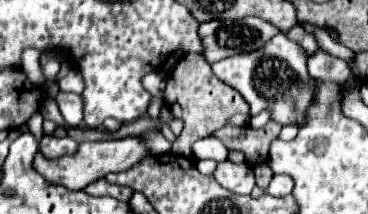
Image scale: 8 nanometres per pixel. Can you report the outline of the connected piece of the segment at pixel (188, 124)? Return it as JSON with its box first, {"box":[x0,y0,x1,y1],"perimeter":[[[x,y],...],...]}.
{"box":[165,53,249,156],"perimeter":[[[188,53],[183,55],[177,63],[169,80],[167,80],[167,88],[165,88],[165,104],[169,106],[171,114],[179,120],[183,120],[183,132],[177,138],[177,142],[173,144],[171,152],[179,154],[179,156],[191,156],[191,144],[199,138],[207,138],[211,132],[227,126],[229,118],[235,114],[249,114],[249,104],[245,102],[245,98],[241,98],[241,94],[237,94],[237,90],[233,90],[231,86],[223,84],[219,78],[213,74],[211,65],[200,55],[196,53]]]}

